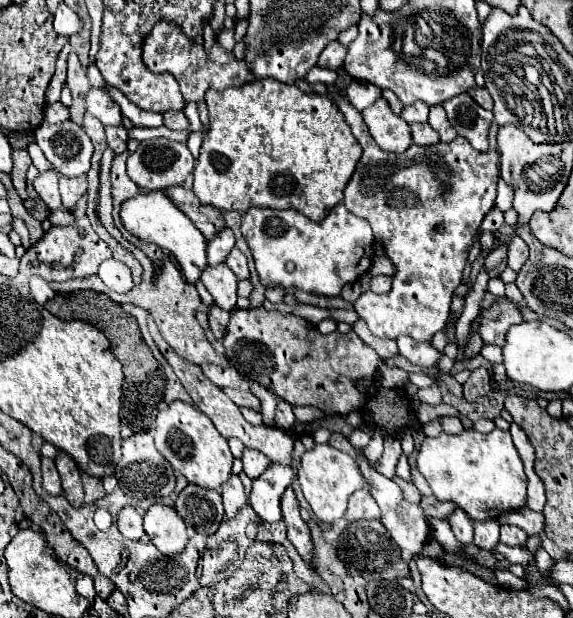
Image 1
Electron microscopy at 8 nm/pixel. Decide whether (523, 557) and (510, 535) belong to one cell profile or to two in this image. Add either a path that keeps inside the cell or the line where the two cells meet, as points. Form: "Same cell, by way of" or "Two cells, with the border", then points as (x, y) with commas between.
Two cells, with the border (500, 542), (503, 545), (511, 547), (525, 546)

